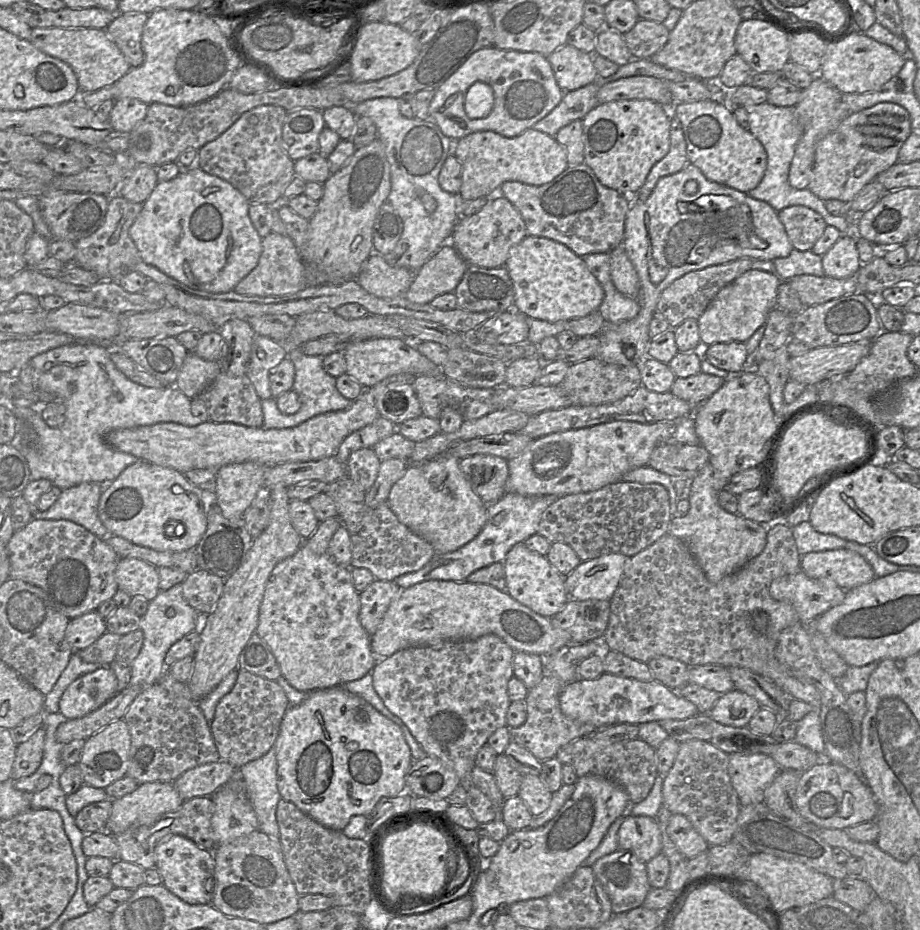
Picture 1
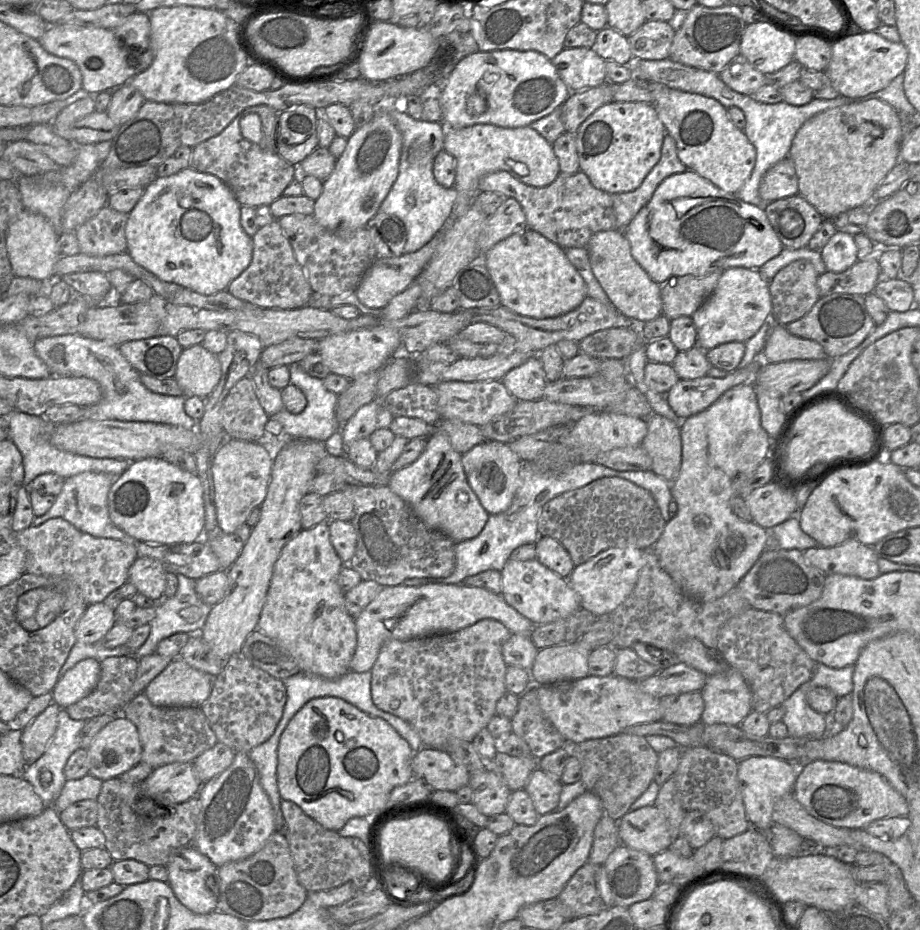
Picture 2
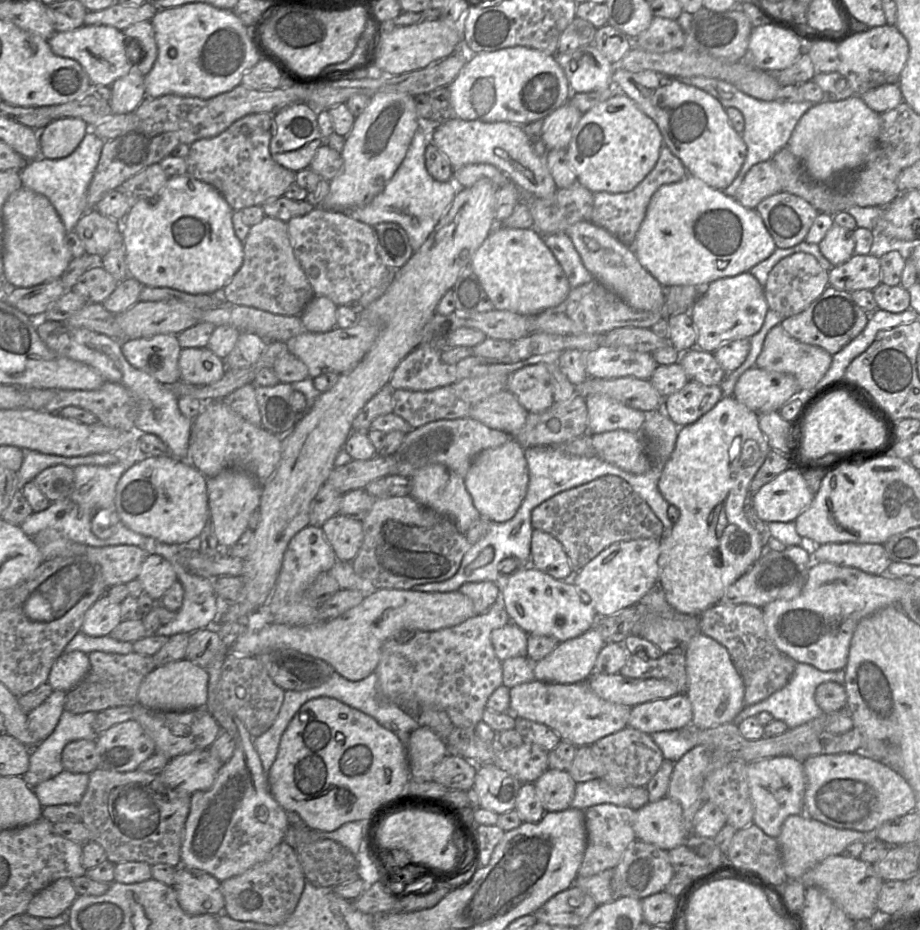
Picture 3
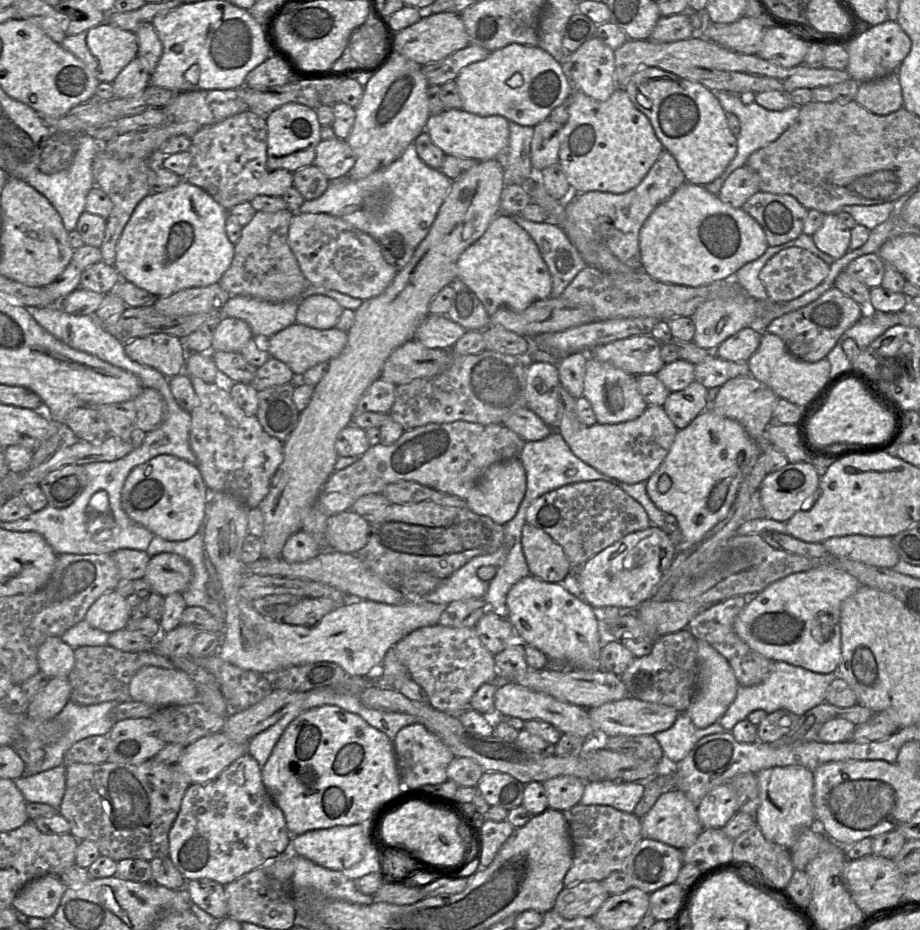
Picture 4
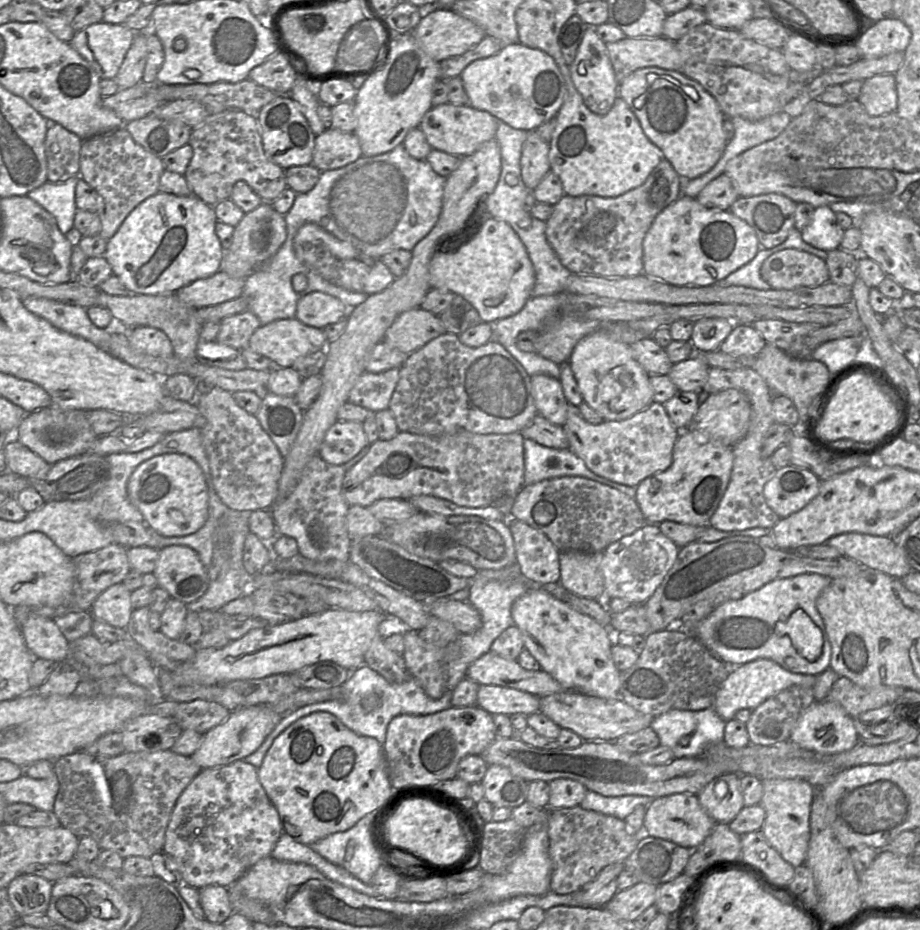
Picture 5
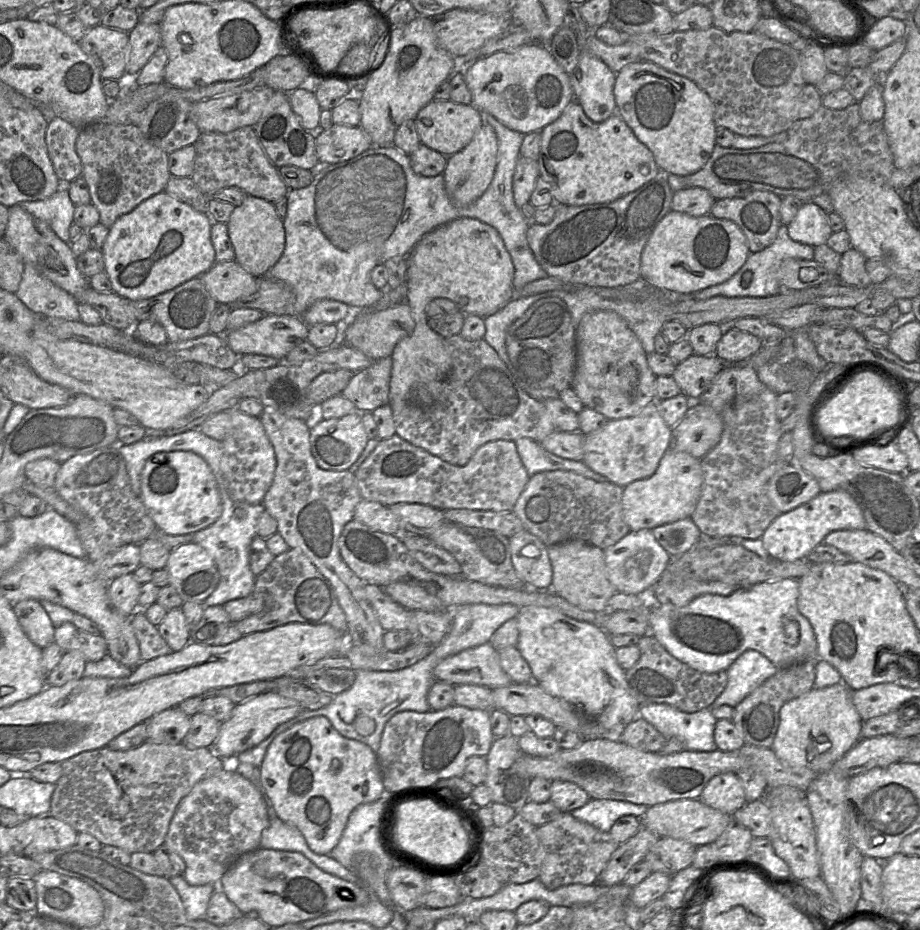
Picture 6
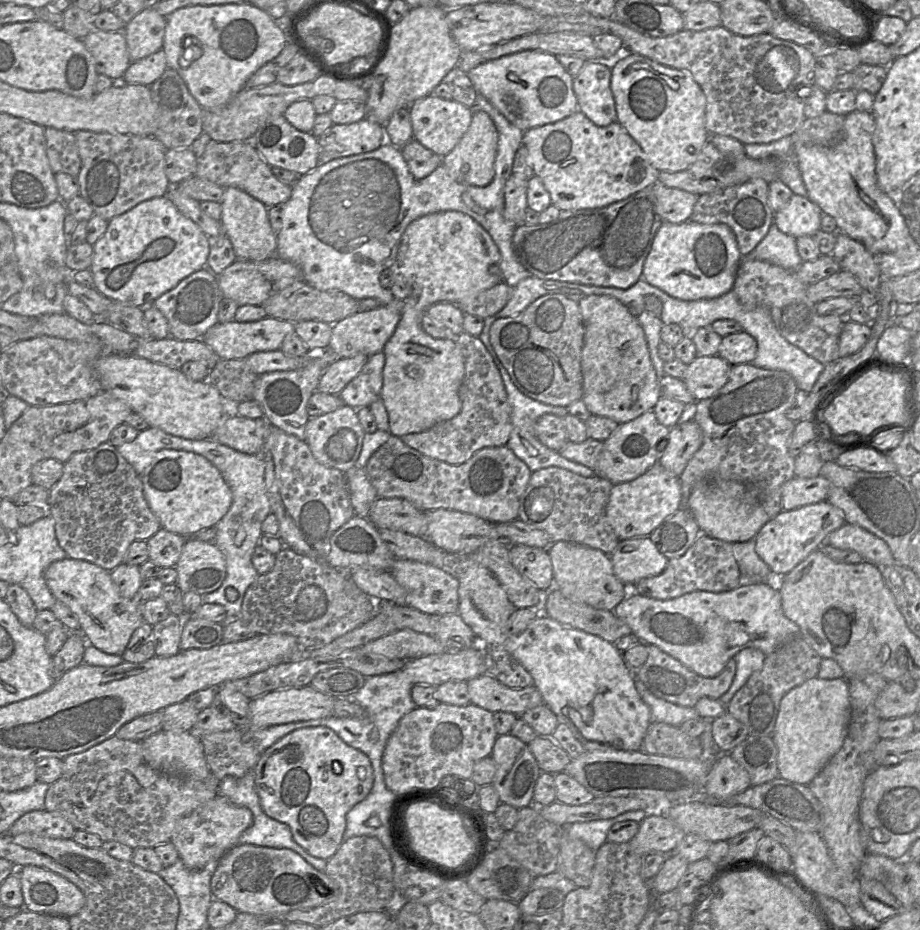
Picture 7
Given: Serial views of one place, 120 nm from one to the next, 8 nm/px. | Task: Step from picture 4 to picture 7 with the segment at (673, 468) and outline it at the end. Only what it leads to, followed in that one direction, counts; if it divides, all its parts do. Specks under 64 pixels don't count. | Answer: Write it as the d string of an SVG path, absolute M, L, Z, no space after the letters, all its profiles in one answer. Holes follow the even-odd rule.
M656 463L636 479L612 487L606 506L606 520L620 541L647 537L680 507L680 477Z

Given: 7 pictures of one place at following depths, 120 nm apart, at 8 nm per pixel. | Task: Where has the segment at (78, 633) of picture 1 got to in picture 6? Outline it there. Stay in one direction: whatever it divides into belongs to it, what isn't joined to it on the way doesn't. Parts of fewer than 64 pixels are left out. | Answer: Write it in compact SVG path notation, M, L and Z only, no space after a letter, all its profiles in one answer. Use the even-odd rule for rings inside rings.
M133 573L111 580L108 586L110 604L122 615L131 617L140 610L139 596L141 586Z

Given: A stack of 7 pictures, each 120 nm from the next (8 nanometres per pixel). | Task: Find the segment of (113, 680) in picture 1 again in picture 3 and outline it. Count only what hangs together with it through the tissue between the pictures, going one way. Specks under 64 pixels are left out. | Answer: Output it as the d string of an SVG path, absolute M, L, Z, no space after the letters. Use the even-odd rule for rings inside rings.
M81 651L62 653L53 663L47 682L53 690L68 692L90 669L89 657Z

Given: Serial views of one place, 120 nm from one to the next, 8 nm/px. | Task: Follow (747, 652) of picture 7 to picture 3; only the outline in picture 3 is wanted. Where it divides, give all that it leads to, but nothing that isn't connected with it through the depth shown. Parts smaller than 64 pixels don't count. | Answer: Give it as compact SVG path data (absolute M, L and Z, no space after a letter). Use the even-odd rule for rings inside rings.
M797 662L792 678L782 689L776 691L763 701L744 706L732 724L738 726L746 718L757 716L763 711L770 713L774 719L786 723L789 729L805 724L824 713L816 704L814 695L816 688L820 684L829 681L837 682L845 686L845 668L834 671L821 671L809 664Z

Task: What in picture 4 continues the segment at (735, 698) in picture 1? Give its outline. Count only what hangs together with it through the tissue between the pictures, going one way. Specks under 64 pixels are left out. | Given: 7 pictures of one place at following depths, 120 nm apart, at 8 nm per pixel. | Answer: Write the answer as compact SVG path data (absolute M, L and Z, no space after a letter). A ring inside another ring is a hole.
M704 640L698 643L698 687L695 696L685 711L693 724L698 728L706 728L719 719L734 701L739 682L728 660L713 646Z

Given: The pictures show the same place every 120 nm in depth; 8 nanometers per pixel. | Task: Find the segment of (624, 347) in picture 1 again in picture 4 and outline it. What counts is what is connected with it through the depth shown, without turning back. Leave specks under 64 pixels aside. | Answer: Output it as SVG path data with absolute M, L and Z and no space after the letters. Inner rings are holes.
M689 182L650 214L640 230L639 245L643 271L657 281L687 287L732 281L741 267L761 257L769 247L753 217L725 204L704 186Z

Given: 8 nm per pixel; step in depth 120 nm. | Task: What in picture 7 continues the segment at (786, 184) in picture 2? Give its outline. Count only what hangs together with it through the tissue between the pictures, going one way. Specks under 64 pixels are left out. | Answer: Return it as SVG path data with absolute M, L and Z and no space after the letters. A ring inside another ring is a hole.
M660 183L652 187L658 213L663 222L681 224L690 220L698 196L683 190L668 188Z

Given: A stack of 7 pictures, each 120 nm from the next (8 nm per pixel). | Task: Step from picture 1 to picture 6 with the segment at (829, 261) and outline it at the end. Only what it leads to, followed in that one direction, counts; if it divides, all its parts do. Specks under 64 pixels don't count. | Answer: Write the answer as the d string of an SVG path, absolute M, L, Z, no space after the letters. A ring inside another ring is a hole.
M805 202L786 227L793 241L812 247L826 244L833 233L828 213L813 202Z

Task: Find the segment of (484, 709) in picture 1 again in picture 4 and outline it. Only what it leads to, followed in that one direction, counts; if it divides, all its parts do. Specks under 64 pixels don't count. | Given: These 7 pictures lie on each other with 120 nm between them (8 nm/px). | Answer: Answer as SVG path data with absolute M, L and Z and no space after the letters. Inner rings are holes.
M441 625L418 628L394 646L409 676L424 690L428 704L438 711L459 716L484 683L496 682L498 670L492 655L481 643L475 627L452 628Z

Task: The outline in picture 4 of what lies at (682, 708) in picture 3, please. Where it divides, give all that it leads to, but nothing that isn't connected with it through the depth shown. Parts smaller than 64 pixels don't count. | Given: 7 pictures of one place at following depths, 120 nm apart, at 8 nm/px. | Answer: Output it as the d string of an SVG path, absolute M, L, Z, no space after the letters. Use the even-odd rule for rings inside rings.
M626 697L618 701L607 702L601 706L589 708L587 711L589 718L594 724L597 741L601 741L601 737L618 735L654 736L654 734L672 727L679 715L679 711L672 706L642 701L631 697Z

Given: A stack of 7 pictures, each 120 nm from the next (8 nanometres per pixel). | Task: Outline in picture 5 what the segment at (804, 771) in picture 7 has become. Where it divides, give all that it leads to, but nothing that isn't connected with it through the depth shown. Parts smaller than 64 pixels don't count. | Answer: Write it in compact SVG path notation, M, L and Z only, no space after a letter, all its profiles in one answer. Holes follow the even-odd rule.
M825 699L814 701L801 713L789 740L819 756L830 756L854 748L860 742L860 737L854 718L839 703Z

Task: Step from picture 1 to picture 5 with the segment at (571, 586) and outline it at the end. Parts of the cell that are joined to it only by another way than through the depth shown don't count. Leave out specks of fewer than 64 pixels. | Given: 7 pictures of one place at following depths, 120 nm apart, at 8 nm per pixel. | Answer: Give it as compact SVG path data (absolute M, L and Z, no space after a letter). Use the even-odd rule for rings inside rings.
M647 523L634 533L610 544L603 551L600 565L604 580L604 598L621 598L631 605L645 603L675 563L679 550L660 531L659 525L652 523Z

